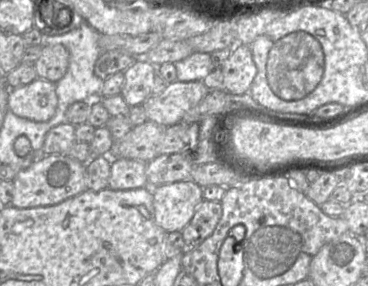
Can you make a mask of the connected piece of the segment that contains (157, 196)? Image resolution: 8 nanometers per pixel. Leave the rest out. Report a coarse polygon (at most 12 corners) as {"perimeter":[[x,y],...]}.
{"perimeter":[[192,179],[152,189],[156,223],[182,231],[203,200]]}

